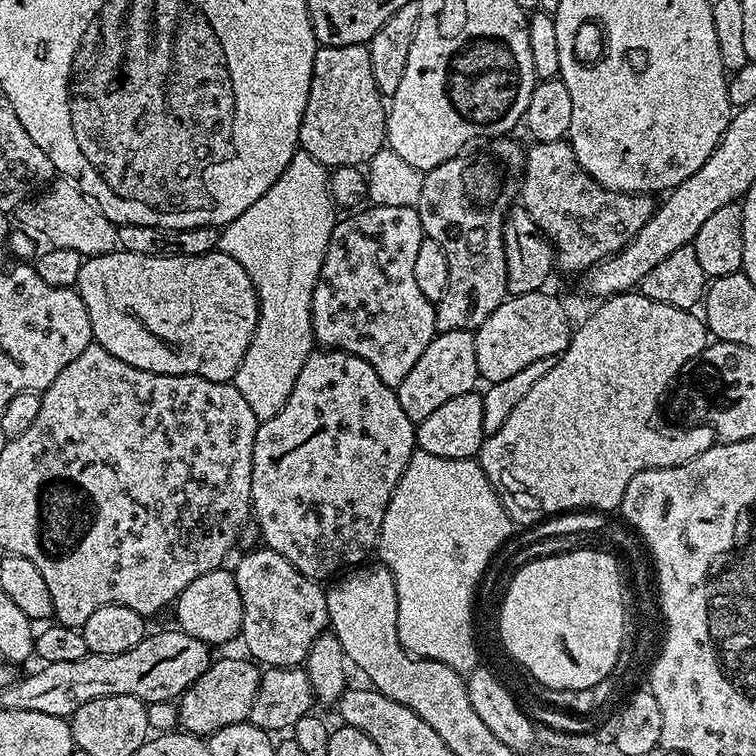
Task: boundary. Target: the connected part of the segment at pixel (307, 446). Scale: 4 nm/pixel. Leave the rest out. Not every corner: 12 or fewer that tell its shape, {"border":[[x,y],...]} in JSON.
{"border":[[314,350],[256,430],[263,547],[317,582],[363,565],[416,424]]}

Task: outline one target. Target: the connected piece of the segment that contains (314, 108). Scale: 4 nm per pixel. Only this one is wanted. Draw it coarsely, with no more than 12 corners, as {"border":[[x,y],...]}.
{"border":[[362,44],[317,47],[300,148],[367,165],[388,135]]}

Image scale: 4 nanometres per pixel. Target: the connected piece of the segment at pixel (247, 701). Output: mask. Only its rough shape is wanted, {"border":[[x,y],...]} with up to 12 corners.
{"border":[[213,659],[179,697],[183,731],[248,720],[261,669]]}

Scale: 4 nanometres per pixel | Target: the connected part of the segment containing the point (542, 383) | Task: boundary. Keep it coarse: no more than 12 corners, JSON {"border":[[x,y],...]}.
{"border":[[600,304],[478,453],[513,525],[710,450],[656,411],[710,333]]}

